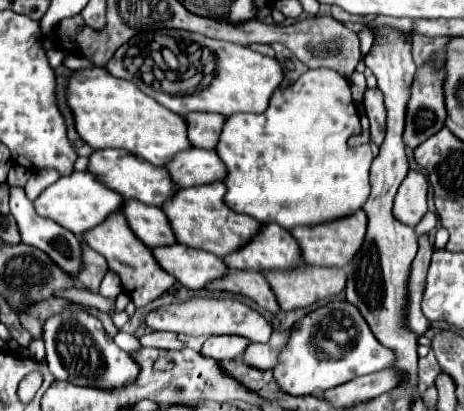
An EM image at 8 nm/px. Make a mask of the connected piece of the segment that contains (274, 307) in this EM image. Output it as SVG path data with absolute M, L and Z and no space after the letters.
M229 272L225 278L213 280L207 284L207 290L211 292L231 292L231 294L243 294L257 302L261 308L269 310L271 314L281 312L279 302L275 294L271 292L271 286L267 284L267 278L259 272Z

